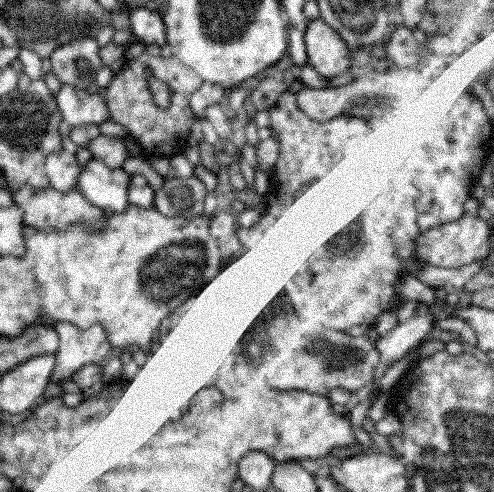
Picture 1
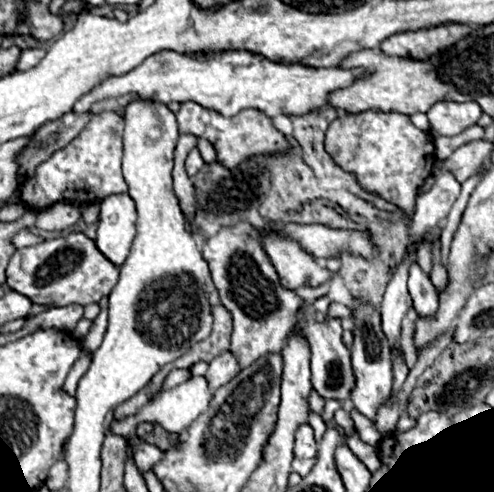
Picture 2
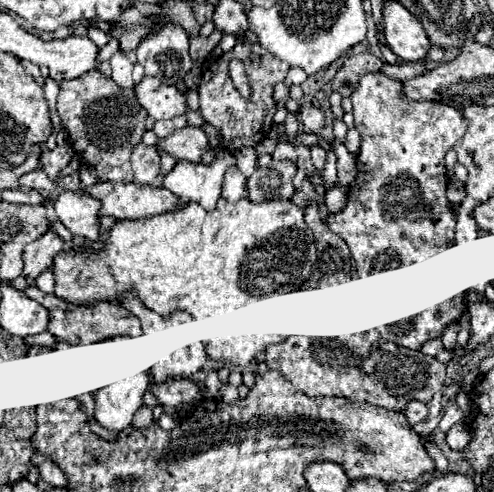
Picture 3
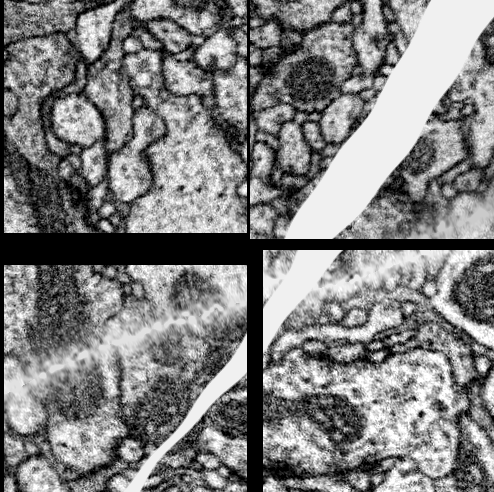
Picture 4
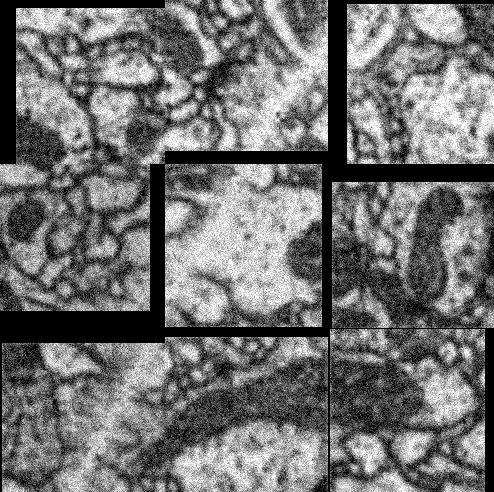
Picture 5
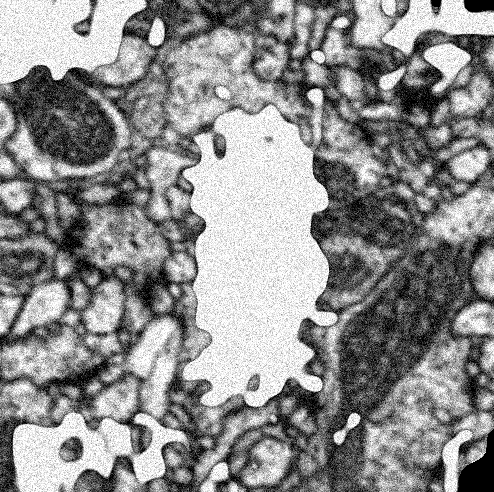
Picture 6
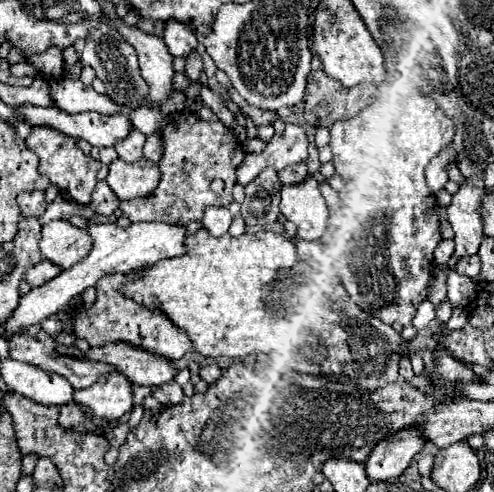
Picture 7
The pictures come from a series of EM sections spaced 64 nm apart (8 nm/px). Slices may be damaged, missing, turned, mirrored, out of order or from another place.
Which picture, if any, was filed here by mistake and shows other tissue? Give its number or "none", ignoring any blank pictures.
2

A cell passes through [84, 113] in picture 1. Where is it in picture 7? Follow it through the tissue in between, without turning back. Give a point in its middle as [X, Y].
[101, 131]

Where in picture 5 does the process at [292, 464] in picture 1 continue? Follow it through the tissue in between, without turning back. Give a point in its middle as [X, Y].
[410, 447]

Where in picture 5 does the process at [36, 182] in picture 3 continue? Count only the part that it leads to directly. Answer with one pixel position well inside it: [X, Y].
[15, 174]

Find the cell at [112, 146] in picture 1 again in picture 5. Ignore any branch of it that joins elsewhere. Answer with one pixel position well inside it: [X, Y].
[198, 135]

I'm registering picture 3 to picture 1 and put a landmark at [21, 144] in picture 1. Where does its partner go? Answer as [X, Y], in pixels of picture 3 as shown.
[109, 144]

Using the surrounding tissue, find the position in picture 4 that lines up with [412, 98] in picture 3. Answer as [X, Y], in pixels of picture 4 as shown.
[448, 414]

